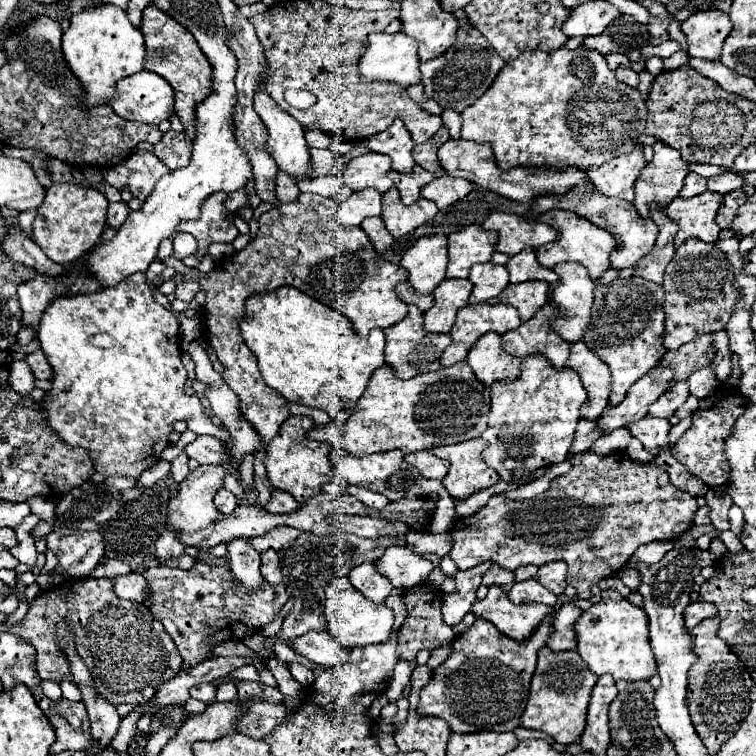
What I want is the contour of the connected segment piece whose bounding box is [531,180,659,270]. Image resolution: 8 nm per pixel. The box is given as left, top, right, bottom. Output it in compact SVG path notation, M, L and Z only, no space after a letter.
M581 180L579 184L575 184L567 194L563 196L557 196L557 194L545 194L541 196L535 204L533 204L533 210L531 214L537 216L537 214L543 214L551 208L563 208L563 210L571 210L575 212L577 216L589 220L591 224L611 232L611 236L615 238L617 242L617 248L613 250L611 254L611 268L629 268L633 266L641 256L645 256L645 252L651 252L653 244L655 244L655 238L657 238L657 224L651 220L651 218L643 218L639 216L639 212L635 210L635 206L627 200L617 200L617 198L609 198L609 196L603 196L601 192L595 190L595 186L589 182L589 180Z

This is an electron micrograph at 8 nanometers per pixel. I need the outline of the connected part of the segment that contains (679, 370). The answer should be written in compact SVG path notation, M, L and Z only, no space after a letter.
M701 334L695 340L687 342L679 350L669 350L661 364L669 364L673 368L675 378L673 380L687 380L695 370L709 366L715 356L713 346L713 334Z

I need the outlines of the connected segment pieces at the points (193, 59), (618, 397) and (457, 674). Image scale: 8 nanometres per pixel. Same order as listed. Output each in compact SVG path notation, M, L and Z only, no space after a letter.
M153 2L143 10L141 32L145 36L145 46L147 46L145 68L163 76L171 84L175 92L175 114L183 122L187 138L193 140L195 136L193 106L197 106L197 102L201 102L203 96L211 92L211 68L205 60L205 54L201 52L193 34L185 26L175 22L171 16L167 16L163 10L159 10Z
M617 278L607 286L595 288L595 300L591 306L591 322L585 330L585 344L611 368L611 396L609 406L623 402L627 388L655 368L661 356L667 352L663 346L663 308L661 300L651 300L651 282L643 278Z
M547 616L537 632L525 642L515 642L509 636L503 636L489 620L479 618L467 632L453 640L451 656L433 670L431 682L421 690L417 714L443 718L457 734L515 730L529 700L537 650L545 646L545 640L549 638L551 618L553 616Z

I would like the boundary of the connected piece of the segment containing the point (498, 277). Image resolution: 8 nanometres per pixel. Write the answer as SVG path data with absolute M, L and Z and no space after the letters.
M485 262L485 264L475 264L471 268L469 280L473 282L469 304L479 304L489 298L495 298L509 284L509 274L505 266Z

